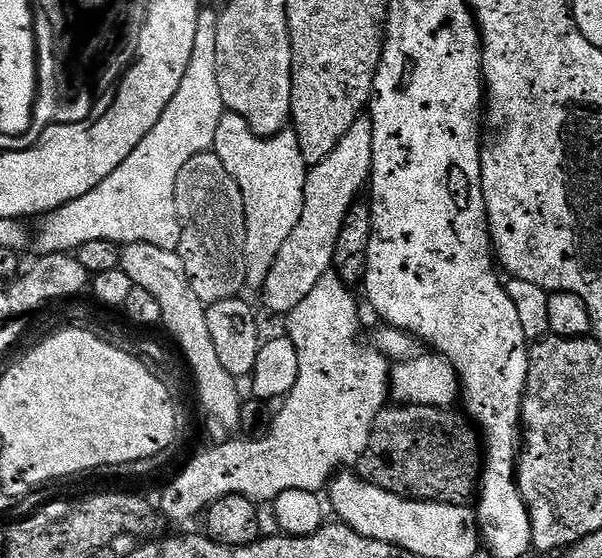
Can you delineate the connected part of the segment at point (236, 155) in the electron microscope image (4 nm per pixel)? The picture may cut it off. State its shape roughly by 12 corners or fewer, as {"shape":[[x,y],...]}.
{"shape":[[218,121],[216,156],[244,198],[243,250],[271,261],[304,208],[295,130]]}

